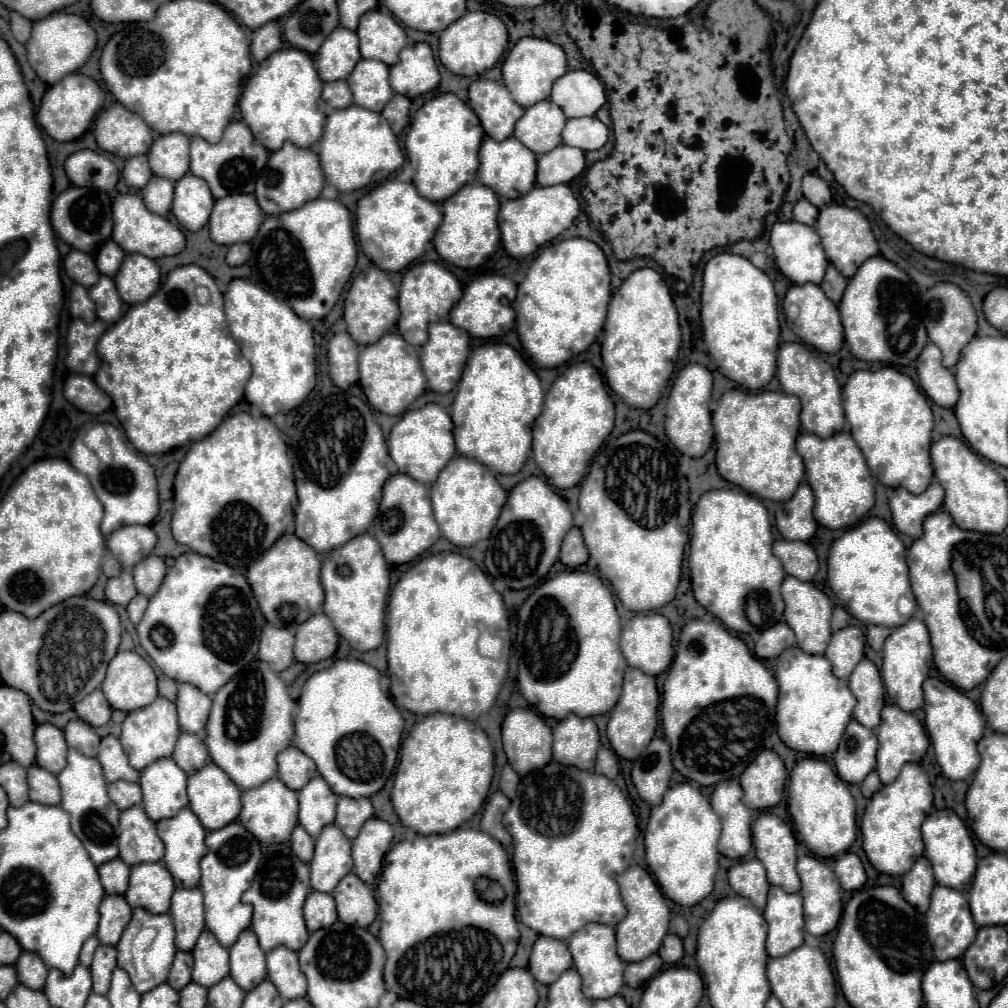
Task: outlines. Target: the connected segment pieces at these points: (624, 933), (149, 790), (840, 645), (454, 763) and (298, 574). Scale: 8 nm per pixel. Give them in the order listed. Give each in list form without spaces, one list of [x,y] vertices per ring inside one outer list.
[[[635,865],[635,867],[629,867],[625,873],[621,873],[619,887],[621,887],[621,897],[627,905],[627,915],[617,925],[617,953],[625,963],[643,961],[643,957],[657,953],[659,945],[663,943],[663,937],[669,929],[671,913],[665,903],[665,897],[661,895],[655,881],[643,867]]]
[[[159,759],[141,771],[139,785],[143,789],[143,809],[153,821],[161,821],[167,817],[175,817],[175,813],[187,807],[187,775],[173,759]]]
[[[845,627],[831,635],[829,647],[825,657],[833,665],[833,673],[841,679],[847,679],[855,665],[863,659],[865,649],[865,635],[859,627]]]
[[[433,713],[417,723],[403,741],[391,801],[403,825],[415,833],[449,833],[481,809],[493,773],[495,757],[487,733],[463,717]]]
[[[283,535],[275,541],[275,545],[265,551],[261,559],[257,559],[249,571],[247,581],[255,593],[255,599],[271,625],[287,627],[293,621],[305,621],[315,615],[323,605],[323,587],[319,581],[321,561],[317,553],[301,541],[297,535]]]

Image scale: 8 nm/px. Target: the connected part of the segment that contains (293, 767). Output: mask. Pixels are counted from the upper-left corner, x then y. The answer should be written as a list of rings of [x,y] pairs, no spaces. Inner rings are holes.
[[[289,745],[285,751],[277,755],[277,763],[279,763],[277,777],[295,791],[299,791],[303,785],[307,785],[307,781],[311,781],[311,777],[317,775],[315,761],[311,761],[311,757],[307,757],[293,745]]]

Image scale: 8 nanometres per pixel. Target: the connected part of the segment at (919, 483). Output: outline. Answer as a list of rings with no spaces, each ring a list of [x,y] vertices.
[[[881,367],[875,371],[855,371],[843,387],[843,409],[845,419],[851,425],[851,435],[863,451],[873,477],[887,487],[905,487],[911,493],[923,493],[923,489],[927,489],[933,477],[933,465],[929,455],[933,411],[927,397],[917,389],[913,379],[893,367]]]

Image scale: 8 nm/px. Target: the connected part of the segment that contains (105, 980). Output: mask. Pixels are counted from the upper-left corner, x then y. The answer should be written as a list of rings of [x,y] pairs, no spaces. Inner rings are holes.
[[[99,945],[91,963],[91,975],[93,975],[93,991],[99,995],[107,995],[111,973],[117,967],[117,949],[109,945]]]

